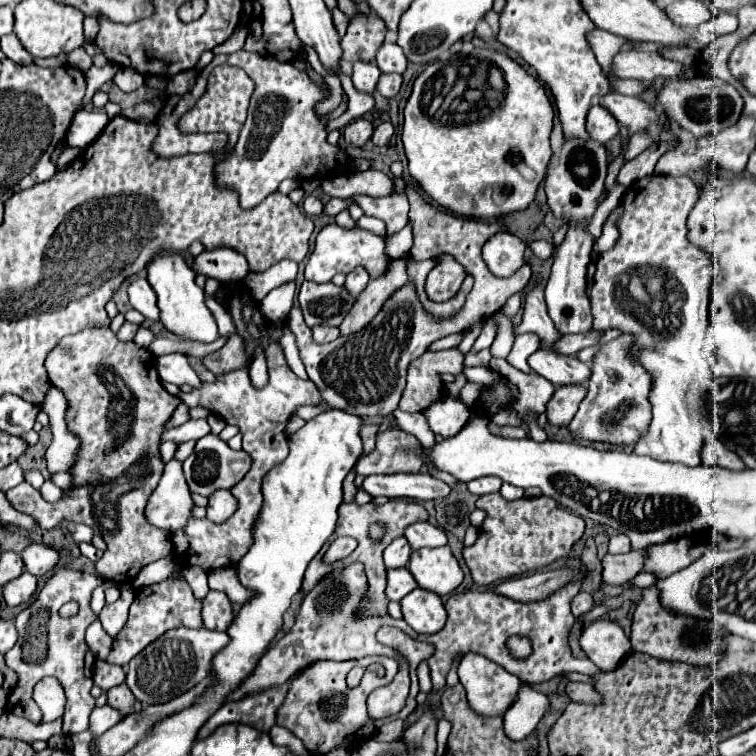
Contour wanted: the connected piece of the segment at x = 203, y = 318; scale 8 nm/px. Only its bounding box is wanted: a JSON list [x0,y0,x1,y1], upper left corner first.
[147,250,219,342]

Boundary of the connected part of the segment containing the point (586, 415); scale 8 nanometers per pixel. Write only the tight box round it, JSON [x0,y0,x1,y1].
[569,334,649,448]

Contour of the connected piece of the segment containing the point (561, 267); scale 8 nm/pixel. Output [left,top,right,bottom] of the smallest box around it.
[545,138,607,334]

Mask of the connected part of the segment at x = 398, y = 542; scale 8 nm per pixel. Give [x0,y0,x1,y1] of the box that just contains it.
[383,536,411,568]

